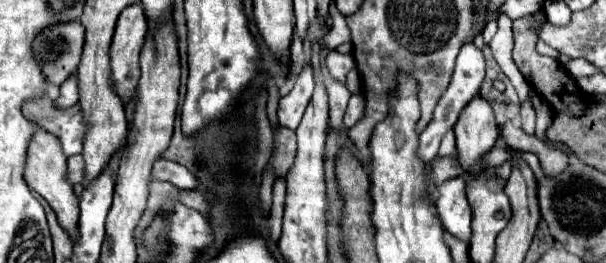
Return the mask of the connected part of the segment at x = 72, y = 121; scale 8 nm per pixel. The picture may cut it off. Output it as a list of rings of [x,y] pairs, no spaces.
[[[41,98],[41,100],[25,102],[23,114],[29,120],[37,122],[43,130],[55,134],[61,140],[63,152],[67,156],[81,152],[83,136],[87,132],[87,122],[83,120],[81,104],[75,104],[67,110],[59,110],[53,106],[49,98]]]

